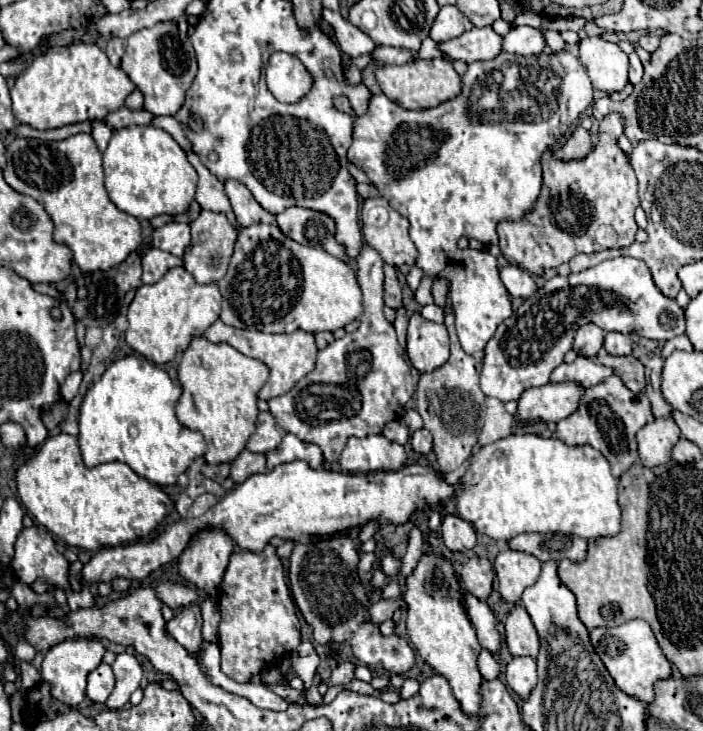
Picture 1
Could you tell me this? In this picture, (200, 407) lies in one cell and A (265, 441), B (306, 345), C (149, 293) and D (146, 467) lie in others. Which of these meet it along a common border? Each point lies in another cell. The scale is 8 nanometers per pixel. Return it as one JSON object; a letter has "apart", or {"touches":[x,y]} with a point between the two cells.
{"A":{"touches":[253,431]},"B":{"touches":[244,355]},"C":{"touches":[189,345]},"D":{"touches":[187,425]}}

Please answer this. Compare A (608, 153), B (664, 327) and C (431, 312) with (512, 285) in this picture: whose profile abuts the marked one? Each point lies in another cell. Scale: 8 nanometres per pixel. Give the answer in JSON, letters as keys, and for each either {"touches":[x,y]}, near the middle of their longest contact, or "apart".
{"A":{"touches":[520,267]},"B":{"touches":[531,295]},"C":"apart"}

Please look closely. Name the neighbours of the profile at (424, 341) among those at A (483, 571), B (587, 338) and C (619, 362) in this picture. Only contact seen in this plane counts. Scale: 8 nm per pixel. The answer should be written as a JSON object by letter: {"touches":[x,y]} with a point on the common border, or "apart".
{"A":"apart","B":"apart","C":"apart"}

